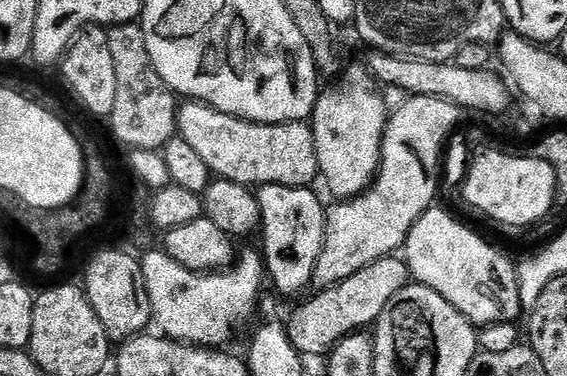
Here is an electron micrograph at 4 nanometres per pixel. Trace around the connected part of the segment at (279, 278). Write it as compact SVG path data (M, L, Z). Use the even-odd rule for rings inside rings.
M260 184L256 188L258 205L262 214L260 236L263 236L263 240L260 256L264 261L264 272L269 283L271 280L282 292L302 292L306 286L309 287L322 253L324 234L326 233L327 205L322 204L321 198L314 191L313 187L289 188L275 184Z

